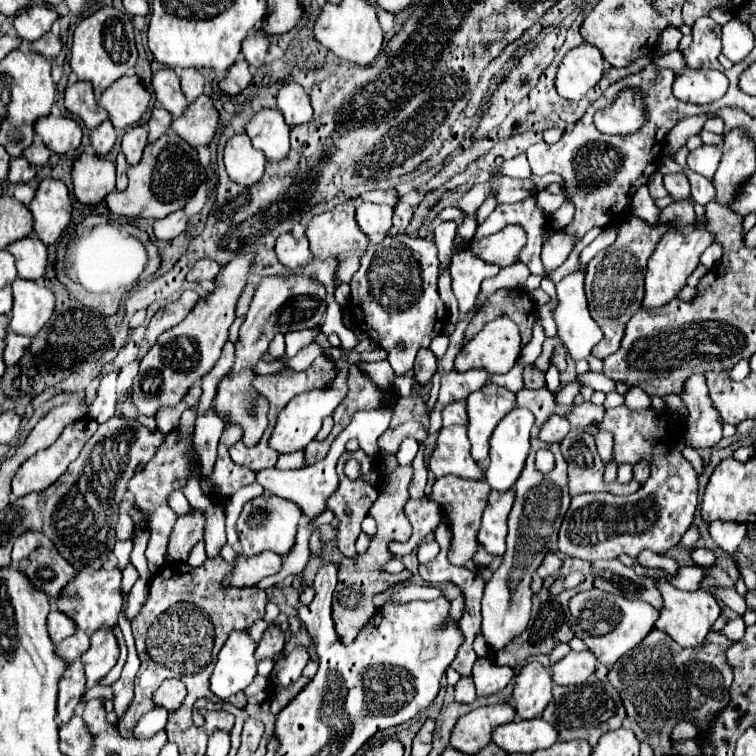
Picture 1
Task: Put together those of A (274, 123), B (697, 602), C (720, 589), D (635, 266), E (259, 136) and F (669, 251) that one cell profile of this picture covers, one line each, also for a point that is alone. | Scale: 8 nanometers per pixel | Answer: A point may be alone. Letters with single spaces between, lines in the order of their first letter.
A E
B
C
D
F

